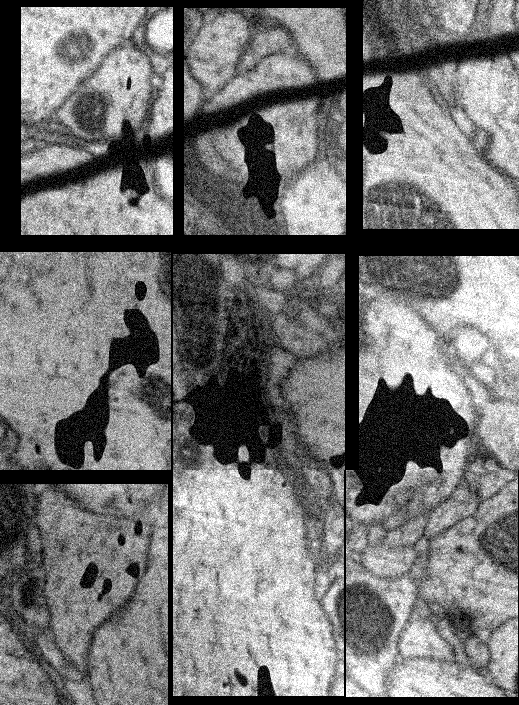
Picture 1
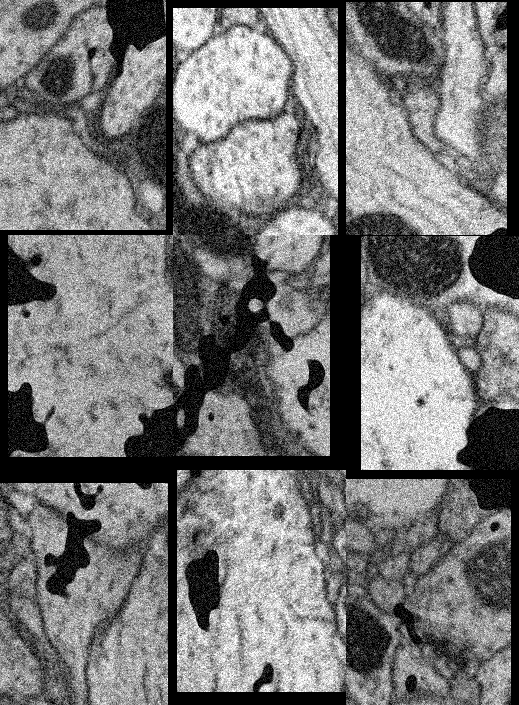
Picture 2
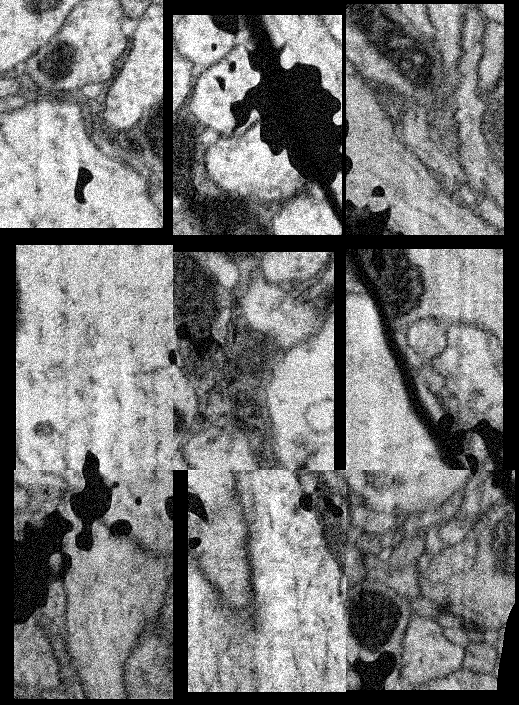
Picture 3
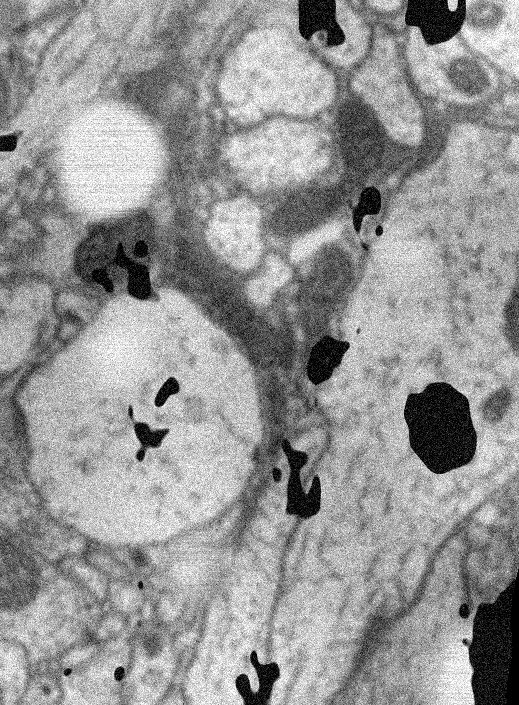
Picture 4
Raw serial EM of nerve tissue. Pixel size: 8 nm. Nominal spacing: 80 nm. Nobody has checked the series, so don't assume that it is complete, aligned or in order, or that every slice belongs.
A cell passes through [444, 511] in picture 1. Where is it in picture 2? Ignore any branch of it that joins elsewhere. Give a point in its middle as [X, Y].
[421, 559]

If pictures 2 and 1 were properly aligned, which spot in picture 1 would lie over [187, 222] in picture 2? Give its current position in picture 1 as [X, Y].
[208, 191]

